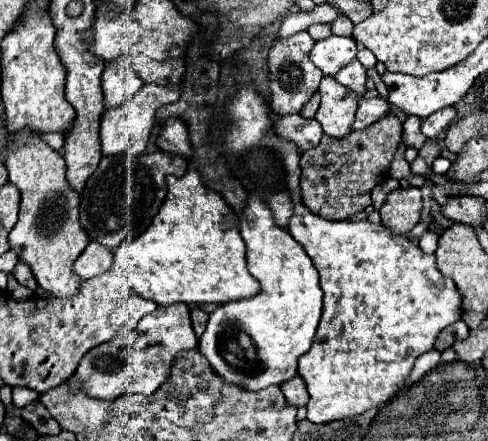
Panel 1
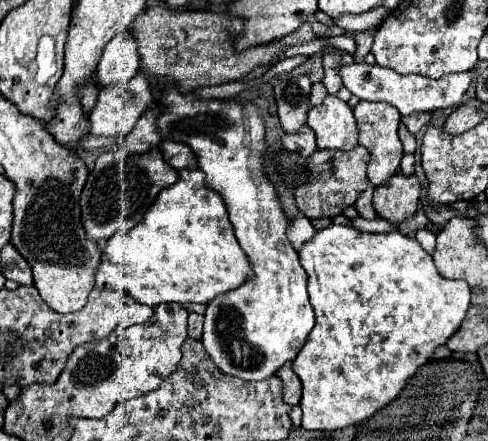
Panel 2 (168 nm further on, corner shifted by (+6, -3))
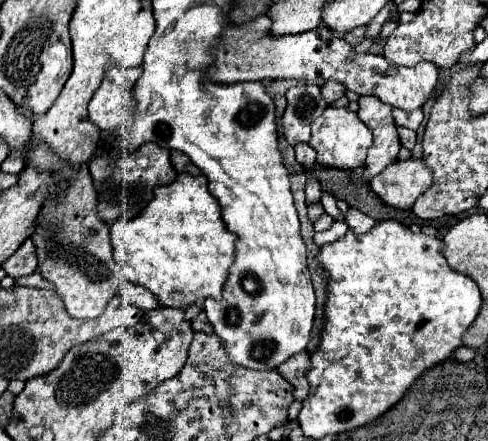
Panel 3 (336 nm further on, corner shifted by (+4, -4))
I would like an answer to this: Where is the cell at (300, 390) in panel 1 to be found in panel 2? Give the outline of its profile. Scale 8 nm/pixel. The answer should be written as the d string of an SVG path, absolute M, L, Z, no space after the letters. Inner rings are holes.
M284 363L284 367L280 367L276 375L284 381L284 401L288 405L298 405L302 395L302 383L298 375L292 371L292 363Z

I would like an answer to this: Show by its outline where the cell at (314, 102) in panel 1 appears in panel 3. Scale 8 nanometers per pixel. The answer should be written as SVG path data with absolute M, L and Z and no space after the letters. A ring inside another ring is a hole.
M328 80L324 86L322 86L322 96L324 96L324 100L328 102L328 104L332 104L332 102L336 102L342 94L344 94L344 84L340 84L340 82L336 82L336 80Z

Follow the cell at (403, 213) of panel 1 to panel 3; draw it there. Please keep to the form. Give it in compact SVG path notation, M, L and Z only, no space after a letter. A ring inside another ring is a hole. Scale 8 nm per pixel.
M398 160L384 172L370 180L372 190L378 198L396 210L410 210L420 194L424 194L432 184L432 172L424 160Z

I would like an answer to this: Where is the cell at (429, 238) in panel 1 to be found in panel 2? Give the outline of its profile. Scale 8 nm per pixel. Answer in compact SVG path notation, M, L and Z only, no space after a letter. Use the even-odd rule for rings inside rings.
M420 229L420 231L416 233L416 239L418 239L418 243L420 243L428 253L434 251L434 247L436 247L436 235L434 235L432 231Z

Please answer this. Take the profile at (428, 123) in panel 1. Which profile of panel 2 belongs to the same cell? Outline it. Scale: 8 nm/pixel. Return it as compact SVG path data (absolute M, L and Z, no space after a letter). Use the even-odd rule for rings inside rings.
M412 113L412 115L402 117L400 121L408 127L408 131L410 131L412 135L416 135L424 125L430 123L430 113Z

